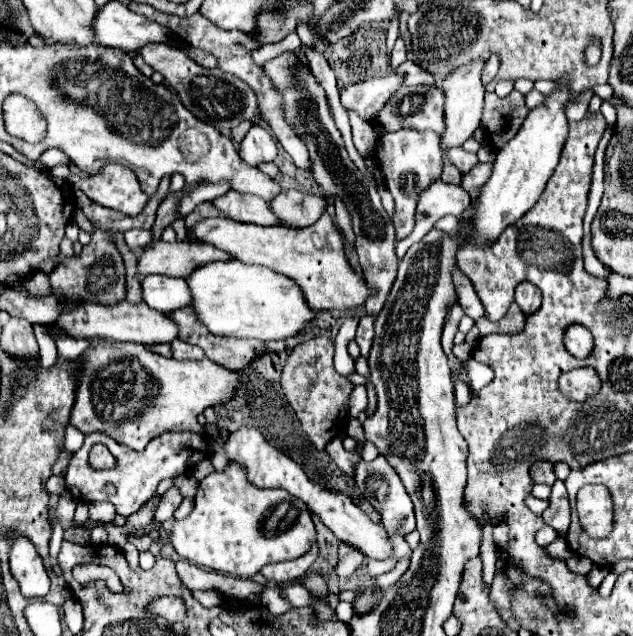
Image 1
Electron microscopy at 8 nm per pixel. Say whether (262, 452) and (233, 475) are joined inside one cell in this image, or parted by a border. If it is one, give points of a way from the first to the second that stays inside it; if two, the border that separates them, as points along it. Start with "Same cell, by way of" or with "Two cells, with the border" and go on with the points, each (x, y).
Two cells, with the border (229, 462), (235, 462), (237, 465), (240, 465), (245, 470), (247, 479), (254, 486), (263, 489), (284, 489), (292, 494), (292, 496), (295, 496)

